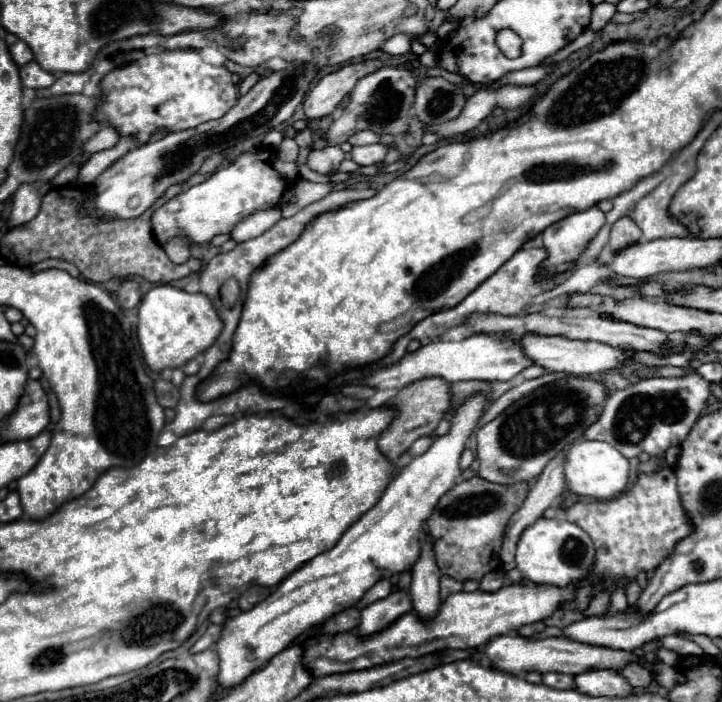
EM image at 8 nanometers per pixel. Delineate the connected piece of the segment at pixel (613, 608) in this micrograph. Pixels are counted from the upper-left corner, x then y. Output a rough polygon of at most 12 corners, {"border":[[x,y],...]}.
{"border":[[618,586],[610,598],[606,614],[614,616],[628,608],[624,588]]}

